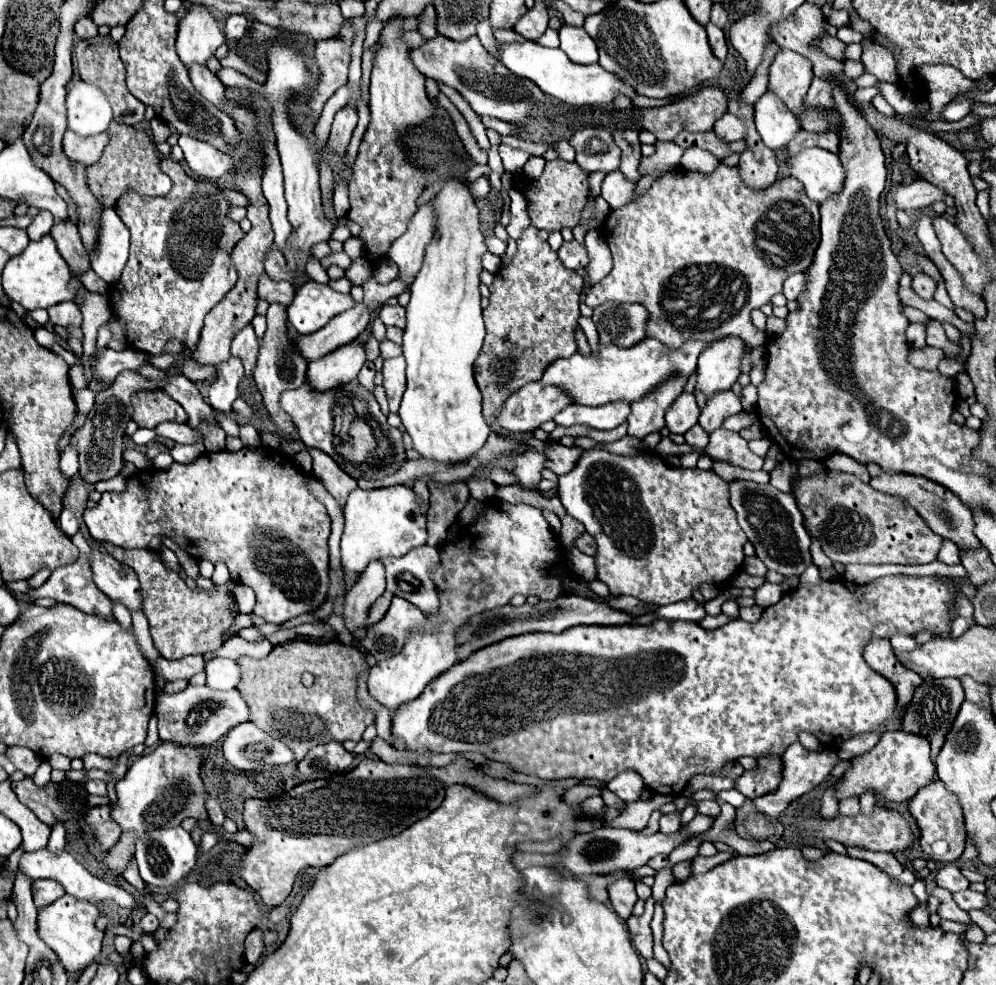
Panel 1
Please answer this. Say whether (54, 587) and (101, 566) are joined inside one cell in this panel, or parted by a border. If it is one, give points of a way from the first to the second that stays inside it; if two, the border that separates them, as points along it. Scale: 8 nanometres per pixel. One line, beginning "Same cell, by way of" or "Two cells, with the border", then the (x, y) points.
Two cells, with the border (92, 547), (90, 569), (94, 574), (94, 583), (100, 591), (103, 591), (111, 599), (111, 602)

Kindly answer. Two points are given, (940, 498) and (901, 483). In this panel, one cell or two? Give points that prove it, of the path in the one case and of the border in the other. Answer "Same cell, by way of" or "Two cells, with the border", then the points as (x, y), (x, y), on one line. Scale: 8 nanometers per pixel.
Same cell, by way of (939, 499)

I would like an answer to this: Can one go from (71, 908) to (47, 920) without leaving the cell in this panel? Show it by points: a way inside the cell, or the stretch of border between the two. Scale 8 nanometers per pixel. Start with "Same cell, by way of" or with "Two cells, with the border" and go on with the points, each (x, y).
Same cell, by way of (62, 910), (52, 915)

